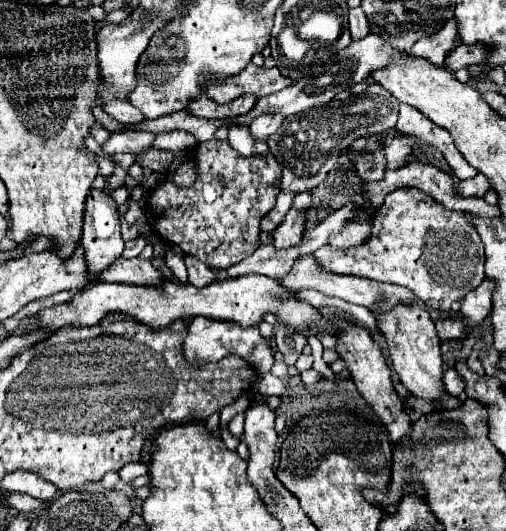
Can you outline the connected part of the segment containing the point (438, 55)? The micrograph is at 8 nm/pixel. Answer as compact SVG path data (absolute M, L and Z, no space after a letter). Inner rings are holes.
M450 19L436 35L432 35L430 39L420 39L416 41L416 45L406 51L408 57L422 57L422 59L428 59L432 61L434 65L444 66L444 59L446 59L446 53L456 45L456 39L458 39L458 33L456 33L456 21Z

